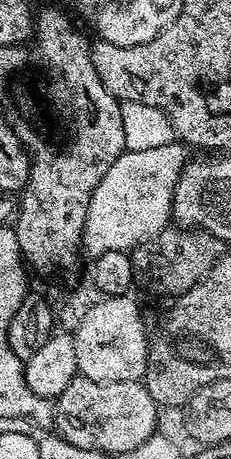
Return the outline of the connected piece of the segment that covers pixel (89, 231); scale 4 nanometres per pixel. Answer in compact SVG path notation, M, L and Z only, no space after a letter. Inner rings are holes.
M179 141L166 145L158 145L155 149L124 150L123 153L106 169L106 177L98 181L98 189L90 199L86 213L86 225L82 247L89 256L95 257L107 251L127 251L155 240L161 231L169 226L172 219L172 194L178 185L178 177L182 173L185 163L190 159L189 148Z

